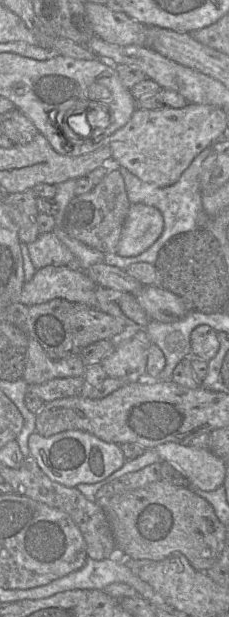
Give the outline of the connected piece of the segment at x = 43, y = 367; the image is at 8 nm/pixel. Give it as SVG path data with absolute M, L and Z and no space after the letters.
M28 340L26 347L26 365L22 379L28 385L38 385L55 378L83 377L86 366L79 355L62 360L51 360L40 344Z

